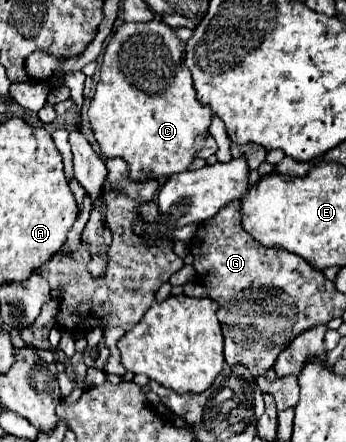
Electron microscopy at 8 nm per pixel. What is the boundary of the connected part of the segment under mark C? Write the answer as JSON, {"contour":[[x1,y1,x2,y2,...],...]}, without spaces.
{"contour":[[152,19,148,23,122,23,116,27,102,53,100,81,88,117,102,157,122,157,130,165,132,181,144,181,146,177,170,177,190,167,194,155,204,147,212,111,196,99,192,75,184,67,184,43,172,27,160,19]]}

